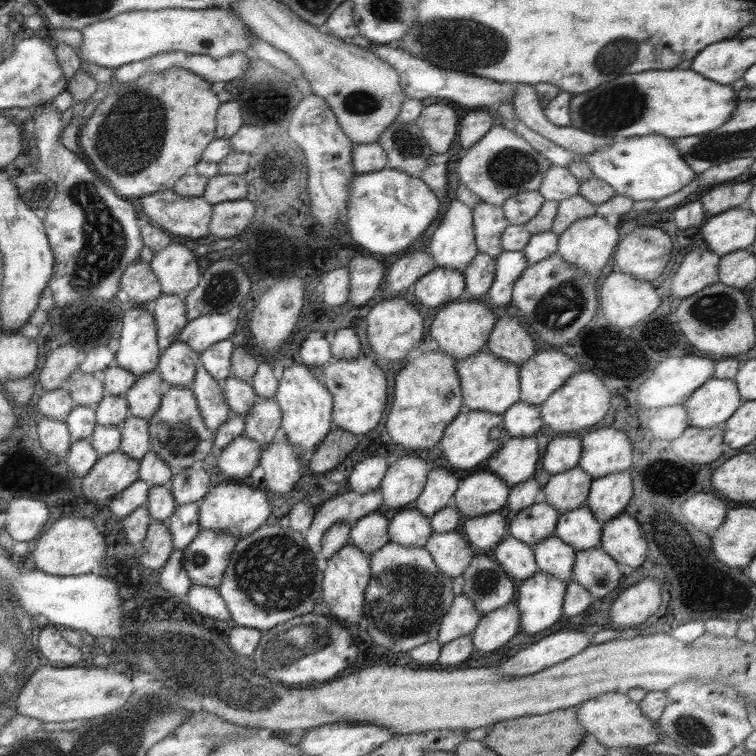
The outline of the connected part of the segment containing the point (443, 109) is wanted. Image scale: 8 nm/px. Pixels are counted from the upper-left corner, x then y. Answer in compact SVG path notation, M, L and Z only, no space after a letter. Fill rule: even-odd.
M430 104L424 107L416 123L428 147L434 153L446 153L456 140L460 121L456 110L450 108L450 104Z

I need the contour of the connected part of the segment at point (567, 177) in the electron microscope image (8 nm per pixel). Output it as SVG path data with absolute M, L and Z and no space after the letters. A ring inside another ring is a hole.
M552 165L538 190L545 200L560 202L569 196L578 194L580 185L581 182L570 173L567 167Z

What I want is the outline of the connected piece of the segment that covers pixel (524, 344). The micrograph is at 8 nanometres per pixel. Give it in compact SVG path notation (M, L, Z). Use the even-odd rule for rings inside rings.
M504 314L500 320L497 319L486 350L520 366L537 351L537 348L530 330L524 328L518 318Z

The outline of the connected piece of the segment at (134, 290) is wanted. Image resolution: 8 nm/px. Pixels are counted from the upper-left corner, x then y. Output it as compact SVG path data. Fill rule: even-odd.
M140 258L134 260L122 273L120 289L140 306L150 300L156 300L163 293L150 264Z

